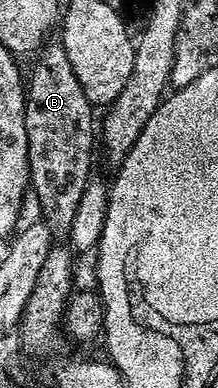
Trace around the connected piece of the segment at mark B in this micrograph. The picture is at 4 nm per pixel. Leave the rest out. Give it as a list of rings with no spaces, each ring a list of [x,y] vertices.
[[[46,43],[38,53],[33,72],[27,82],[25,95],[25,130],[27,131],[27,157],[29,158],[30,191],[37,194],[43,207],[42,219],[51,228],[52,237],[66,237],[73,226],[73,218],[77,211],[77,204],[81,201],[82,192],[88,181],[92,179],[91,151],[97,148],[97,116],[93,113],[93,106],[89,98],[73,73],[73,66],[69,63],[62,43]]]

